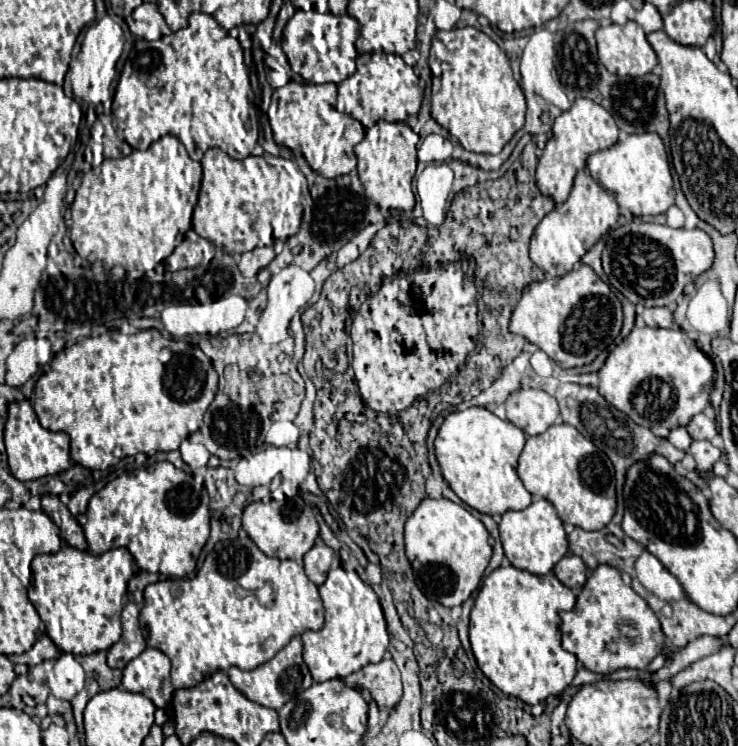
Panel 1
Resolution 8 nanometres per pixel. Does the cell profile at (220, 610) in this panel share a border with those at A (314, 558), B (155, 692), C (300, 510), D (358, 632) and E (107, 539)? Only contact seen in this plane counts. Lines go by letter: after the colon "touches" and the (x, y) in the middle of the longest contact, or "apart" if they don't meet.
A: touches (308, 576)
B: touches (169, 660)
C: touches (268, 554)
D: touches (324, 614)
E: touches (182, 577)

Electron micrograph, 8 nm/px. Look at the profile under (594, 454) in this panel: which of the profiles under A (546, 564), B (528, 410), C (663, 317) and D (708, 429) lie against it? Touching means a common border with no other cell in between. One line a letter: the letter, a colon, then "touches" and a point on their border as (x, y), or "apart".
A: touches (555, 509)
B: touches (542, 432)
C: apart
D: apart

